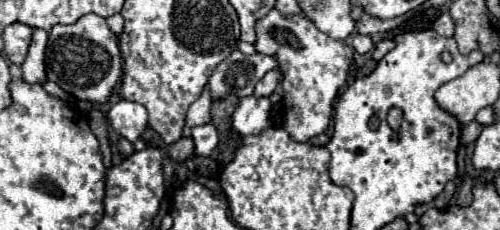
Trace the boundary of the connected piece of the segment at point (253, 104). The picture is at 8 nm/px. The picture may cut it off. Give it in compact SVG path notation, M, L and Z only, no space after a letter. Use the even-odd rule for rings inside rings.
M256 95L242 97L232 117L232 129L242 137L268 129L270 127L270 121L268 121L270 105L272 103L268 97L256 97Z

